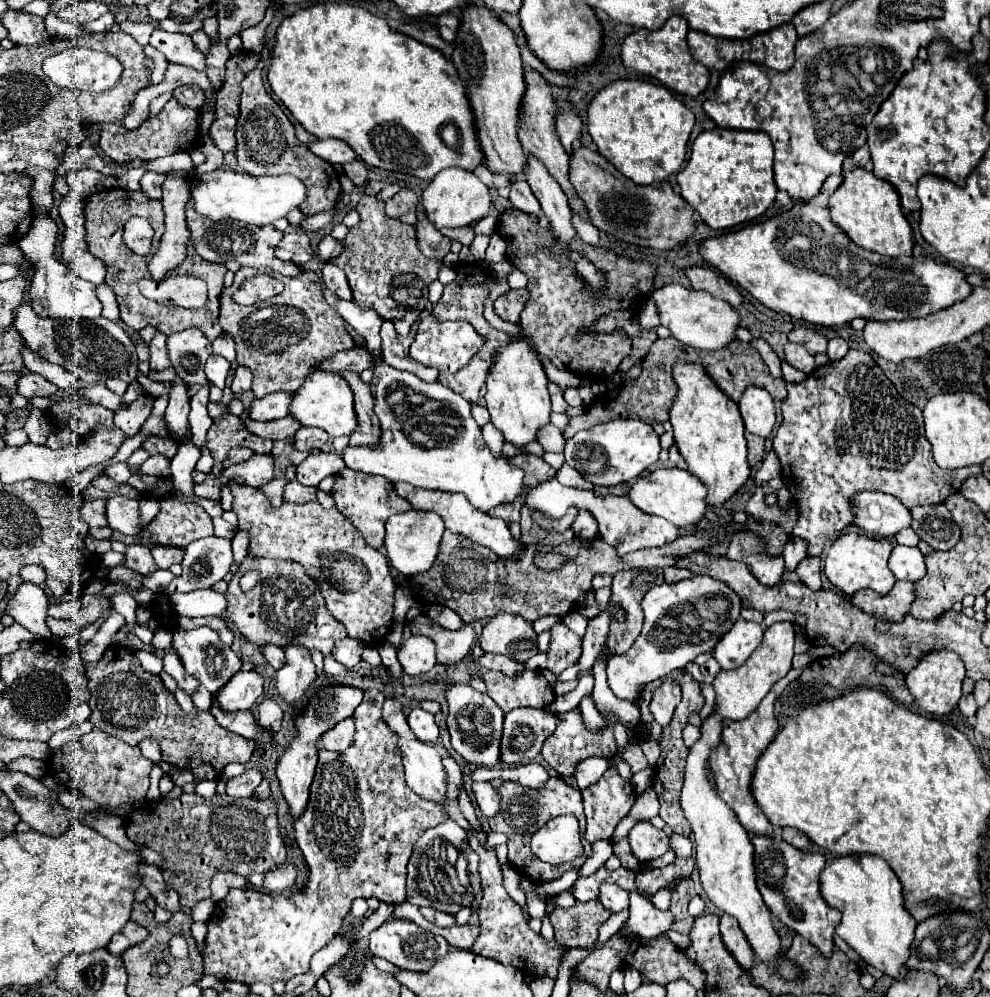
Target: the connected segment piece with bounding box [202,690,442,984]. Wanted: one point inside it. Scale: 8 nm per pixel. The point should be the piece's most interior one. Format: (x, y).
(357, 834)

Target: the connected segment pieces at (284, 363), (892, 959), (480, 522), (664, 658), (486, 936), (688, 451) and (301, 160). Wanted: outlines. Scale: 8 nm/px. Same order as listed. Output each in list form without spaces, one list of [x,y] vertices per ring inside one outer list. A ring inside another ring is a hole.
[[[240,268],[234,274],[234,284],[220,296],[220,326],[236,340],[236,360],[248,366],[254,374],[252,392],[256,398],[278,390],[298,390],[312,368],[330,358],[338,350],[348,350],[355,343],[344,318],[324,300],[320,276],[312,270],[300,270],[296,276],[282,276],[284,292],[276,298],[276,306],[240,306],[232,300],[234,292],[246,278],[258,276],[256,268]]]
[[[848,854],[830,860],[820,874],[820,894],[842,914],[836,934],[870,966],[892,978],[904,978],[902,966],[910,956],[916,922],[902,906],[902,886],[890,864],[876,854]]]
[[[396,482],[394,484],[394,492],[400,494],[404,500],[408,500],[412,504],[412,508],[416,510],[432,510],[436,512],[442,520],[444,526],[452,532],[458,532],[486,548],[490,548],[494,554],[498,554],[500,558],[510,558],[520,554],[522,544],[518,544],[516,540],[512,540],[510,528],[506,526],[506,522],[492,518],[480,510],[474,510],[474,506],[470,506],[470,502],[466,502],[466,498],[462,498],[462,494],[450,494],[450,492],[442,492],[442,490],[428,490],[428,488],[414,488],[406,482]]]
[[[696,574],[678,584],[654,586],[642,600],[644,626],[632,648],[622,656],[608,658],[608,684],[618,698],[634,700],[640,686],[658,680],[672,670],[682,670],[698,654],[714,650],[718,640],[740,618],[742,598],[722,580]]]
[[[474,828],[468,830],[468,844],[480,856],[480,876],[482,876],[482,900],[480,900],[480,936],[474,942],[472,950],[484,958],[498,960],[502,964],[514,964],[518,970],[534,974],[534,976],[558,976],[560,958],[566,952],[564,946],[558,946],[556,940],[546,942],[540,934],[532,932],[528,922],[522,916],[520,906],[510,898],[502,884],[502,868],[494,848],[484,848],[486,844],[478,840]]]
[[[676,364],[674,380],[678,384],[678,396],[670,408],[670,422],[674,426],[674,442],[688,464],[688,472],[694,474],[708,490],[706,502],[710,508],[728,502],[750,478],[750,466],[746,458],[744,420],[736,402],[732,402],[698,364]]]
[[[264,48],[262,60],[258,62],[258,66],[250,74],[246,74],[246,78],[242,80],[240,118],[238,118],[238,126],[236,126],[238,166],[250,176],[292,174],[292,176],[300,178],[308,188],[308,198],[300,206],[302,212],[316,214],[316,212],[332,210],[340,192],[342,192],[340,182],[338,182],[338,174],[330,162],[318,158],[314,152],[310,152],[310,148],[306,144],[298,142],[296,132],[294,132],[294,124],[290,122],[290,118],[286,116],[282,106],[266,92],[264,80],[262,80],[262,66],[264,66],[266,56],[268,56],[268,50]]]

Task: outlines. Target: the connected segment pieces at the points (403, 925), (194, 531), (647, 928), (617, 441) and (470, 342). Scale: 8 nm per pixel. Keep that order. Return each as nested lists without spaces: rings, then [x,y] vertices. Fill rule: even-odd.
[[[388,920],[380,928],[376,928],[370,934],[370,952],[374,956],[380,956],[404,970],[412,972],[428,972],[436,960],[444,958],[448,954],[450,946],[442,936],[436,936],[428,930],[422,930],[410,920]]]
[[[174,494],[156,496],[160,502],[158,516],[136,536],[146,544],[186,548],[190,542],[212,536],[212,518],[196,502],[180,502]]]
[[[640,894],[630,896],[630,916],[622,926],[622,932],[634,934],[634,936],[646,936],[646,938],[656,938],[664,930],[668,930],[672,924],[672,914],[658,912],[652,902],[646,902]]]
[[[612,420],[606,424],[598,424],[594,428],[588,430],[580,430],[576,436],[572,436],[566,442],[566,462],[574,468],[580,470],[580,462],[576,456],[576,450],[580,444],[592,444],[592,446],[600,446],[604,450],[604,458],[606,458],[606,468],[602,472],[596,474],[588,474],[584,472],[584,478],[588,478],[592,484],[596,486],[616,486],[620,482],[628,482],[634,480],[640,472],[644,472],[648,466],[652,466],[654,462],[658,462],[658,454],[660,454],[660,438],[658,434],[652,430],[650,424],[642,422],[642,420]]]
[[[428,316],[420,322],[418,334],[410,346],[410,358],[436,368],[440,372],[456,372],[460,370],[482,346],[486,344],[486,338],[476,332],[476,328],[466,320],[454,320],[454,322],[438,322],[436,318]]]

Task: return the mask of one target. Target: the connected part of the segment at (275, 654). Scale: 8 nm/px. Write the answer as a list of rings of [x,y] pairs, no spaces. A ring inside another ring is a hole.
[[[264,646],[264,648],[262,648],[262,654],[266,656],[268,664],[270,664],[274,670],[278,670],[278,668],[282,668],[282,666],[286,664],[284,650],[278,648],[278,646]]]

